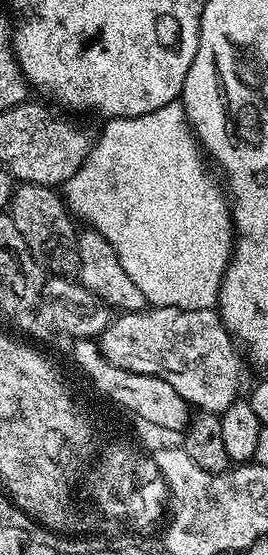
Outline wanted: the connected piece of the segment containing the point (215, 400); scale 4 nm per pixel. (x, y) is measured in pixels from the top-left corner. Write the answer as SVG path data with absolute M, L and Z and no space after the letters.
M151 306L144 311L128 311L111 318L97 344L102 356L112 365L132 373L160 377L165 383L171 383L176 393L198 411L211 411L213 415L221 416L243 394L243 352L235 336L222 324L222 317L217 310Z

